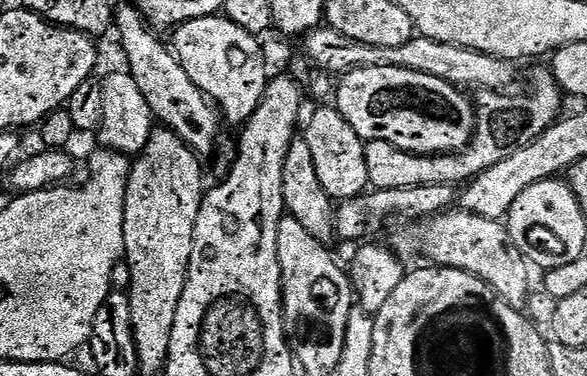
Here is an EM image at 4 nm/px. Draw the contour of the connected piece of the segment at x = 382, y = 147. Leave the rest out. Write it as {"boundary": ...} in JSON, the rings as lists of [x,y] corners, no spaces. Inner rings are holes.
{"boundary":[[[548,67],[537,68],[529,80],[529,92],[513,96],[506,104],[494,110],[486,120],[478,119],[472,141],[467,148],[456,154],[416,156],[413,152],[402,152],[393,144],[382,140],[370,140],[365,146],[367,174],[370,185],[378,188],[406,188],[424,184],[464,185],[488,170],[510,153],[537,140],[548,128],[557,123],[561,112],[563,93]]]}

